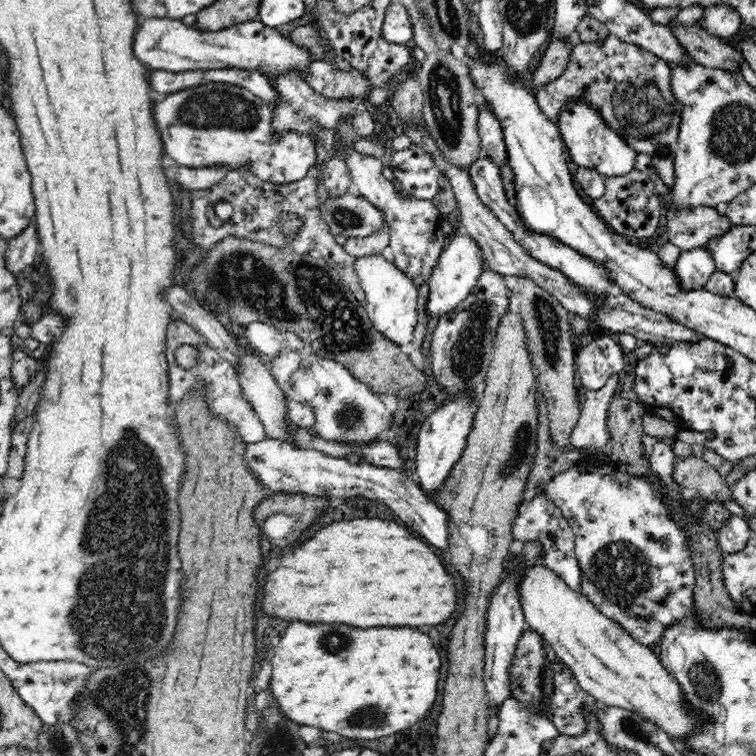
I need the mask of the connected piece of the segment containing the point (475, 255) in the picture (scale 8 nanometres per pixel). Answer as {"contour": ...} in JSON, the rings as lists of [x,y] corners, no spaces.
{"contour":[[[459,226],[456,232],[450,233],[447,244],[440,254],[438,264],[433,268],[429,280],[427,313],[438,317],[440,313],[451,312],[459,301],[466,300],[474,290],[478,278],[483,274],[484,258],[480,246]]]}

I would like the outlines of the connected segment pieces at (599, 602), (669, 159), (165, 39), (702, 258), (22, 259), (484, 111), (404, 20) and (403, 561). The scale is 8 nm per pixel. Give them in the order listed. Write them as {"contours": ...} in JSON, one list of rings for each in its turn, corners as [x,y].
{"contours":[[[[661,440],[654,444],[652,454],[648,457],[651,474],[657,476],[659,488],[662,489],[646,481],[646,477],[612,470],[606,464],[597,466],[596,462],[582,461],[558,473],[544,487],[545,496],[558,506],[574,534],[574,556],[578,559],[579,570],[582,571],[579,592],[590,599],[602,614],[621,624],[634,640],[641,641],[650,648],[659,644],[664,629],[674,625],[680,617],[695,608],[694,563],[690,556],[690,547],[687,546],[686,530],[674,522],[674,515],[670,515],[671,510],[666,506],[668,500],[679,500],[686,505],[685,508],[690,513],[700,513],[704,523],[709,523],[714,531],[724,526],[731,514],[717,502],[700,509],[696,505],[696,494],[688,492],[671,478],[674,457],[673,447],[662,443]]],[[[608,35],[603,41],[574,48],[562,76],[534,90],[534,95],[544,114],[556,123],[566,106],[578,100],[590,103],[610,130],[637,153],[652,159],[662,180],[671,187],[682,111],[671,86],[672,72],[668,62],[646,49]]],[[[141,19],[141,27],[136,32],[134,42],[134,55],[154,71],[177,73],[230,67],[238,71],[260,71],[273,78],[290,74],[308,78],[308,70],[312,62],[316,61],[308,48],[290,41],[283,30],[265,26],[259,20],[218,32],[204,32],[183,24],[180,19]]],[[[705,248],[682,251],[674,269],[686,290],[702,289],[716,272],[713,254]]],[[[33,219],[21,235],[7,240],[6,269],[16,276],[20,271],[32,265],[38,254],[39,237]]],[[[483,100],[482,106],[478,109],[480,109],[477,124],[478,134],[481,138],[480,156],[490,157],[490,161],[494,161],[500,168],[502,165],[507,164],[506,145],[501,124],[489,109],[485,100]]],[[[395,1],[386,7],[381,31],[382,38],[390,44],[407,44],[412,42],[412,21],[410,21],[410,15],[402,4]]],[[[354,518],[324,526],[308,542],[280,556],[276,572],[272,570],[264,580],[262,610],[288,622],[342,620],[342,624],[362,624],[362,628],[376,628],[378,624],[434,626],[448,620],[456,610],[454,582],[436,552],[406,528],[380,518]]]]}

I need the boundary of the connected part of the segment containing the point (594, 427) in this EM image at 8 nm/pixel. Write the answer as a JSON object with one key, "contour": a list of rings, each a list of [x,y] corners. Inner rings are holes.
{"contour":[[[610,376],[602,388],[585,393],[580,418],[569,436],[571,448],[581,452],[584,448],[596,447],[598,454],[608,452],[611,434],[606,418],[613,392],[617,388],[618,376]]]}

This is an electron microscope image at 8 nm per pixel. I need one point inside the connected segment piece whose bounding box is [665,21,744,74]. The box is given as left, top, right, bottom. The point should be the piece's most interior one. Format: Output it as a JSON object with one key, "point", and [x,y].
{"point":[710,51]}

